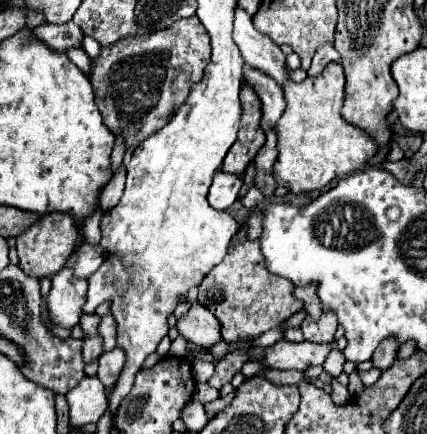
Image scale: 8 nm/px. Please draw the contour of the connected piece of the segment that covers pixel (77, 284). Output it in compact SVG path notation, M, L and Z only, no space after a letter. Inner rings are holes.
M62 269L52 277L52 287L46 297L46 309L52 325L72 329L78 325L82 305L86 301L86 279L76 279L70 269Z

